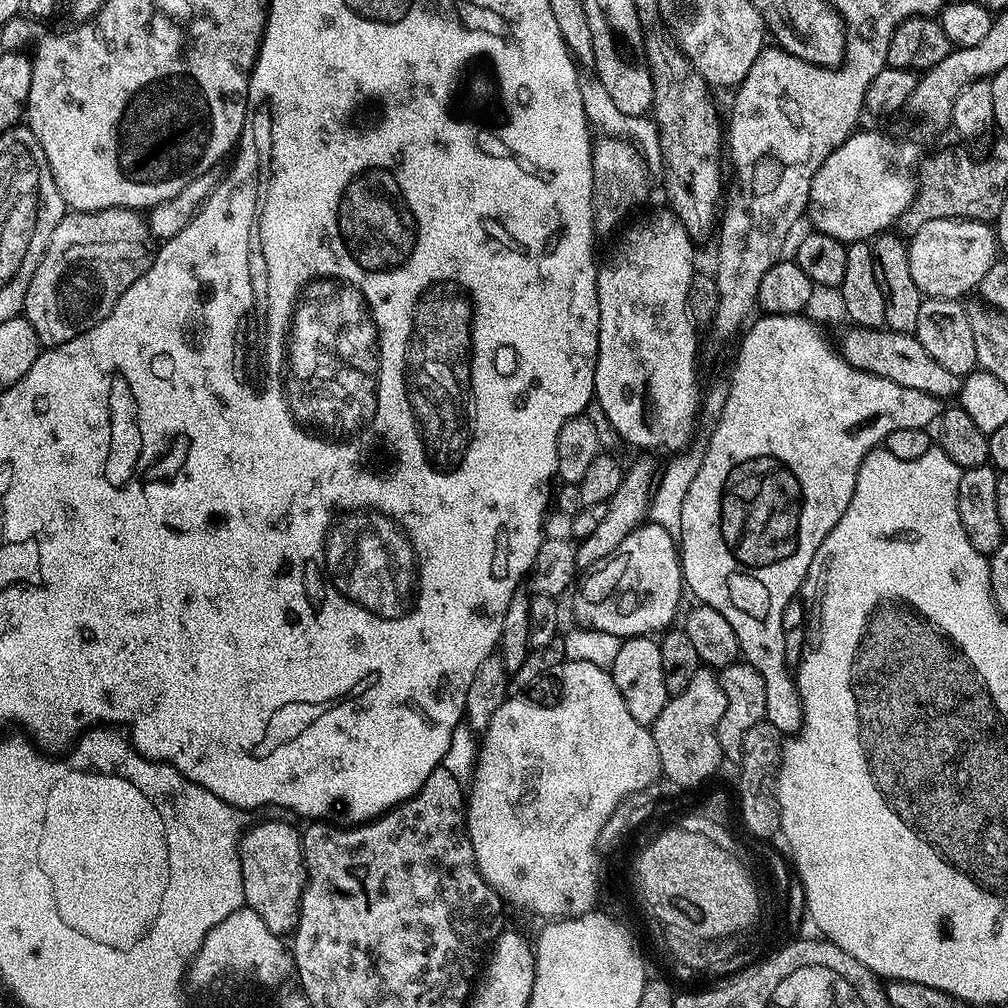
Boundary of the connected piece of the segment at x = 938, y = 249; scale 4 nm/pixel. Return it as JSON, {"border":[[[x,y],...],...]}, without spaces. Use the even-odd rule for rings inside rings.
{"border":[[[938,218],[918,226],[916,233],[907,241],[910,275],[914,277],[914,286],[918,286],[921,297],[946,298],[960,300],[968,291],[975,289],[986,278],[990,266],[998,259],[996,229],[991,223],[982,220],[951,220]]]}

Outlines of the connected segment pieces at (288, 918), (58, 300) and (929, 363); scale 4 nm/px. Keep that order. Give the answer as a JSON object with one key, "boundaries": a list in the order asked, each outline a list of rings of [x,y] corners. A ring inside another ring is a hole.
{"boundaries":[[[[264,820],[257,828],[249,827],[240,837],[240,865],[246,907],[254,910],[275,936],[295,933],[306,881],[301,829],[284,820]]],[[[107,208],[101,212],[69,211],[58,222],[58,226],[54,230],[54,234],[50,238],[50,242],[34,270],[34,278],[30,278],[30,286],[26,290],[22,315],[30,322],[30,326],[34,326],[41,345],[55,346],[62,342],[70,342],[70,338],[78,338],[78,334],[90,330],[90,326],[98,326],[98,322],[102,322],[102,318],[106,318],[110,314],[110,310],[114,310],[118,298],[122,298],[122,294],[126,294],[126,290],[130,286],[134,286],[134,282],[138,282],[138,278],[142,278],[146,274],[146,270],[152,267],[152,258],[157,251],[158,248],[154,243],[154,235],[149,227],[149,221],[139,211],[131,208]]],[[[849,327],[849,332],[838,343],[838,351],[844,357],[844,361],[863,372],[869,372],[875,376],[886,378],[890,382],[898,382],[903,388],[922,390],[926,394],[937,398],[952,397],[959,393],[962,387],[961,377],[950,374],[946,366],[934,362],[930,354],[918,342],[914,334],[907,332],[893,332],[884,328]]]]}

